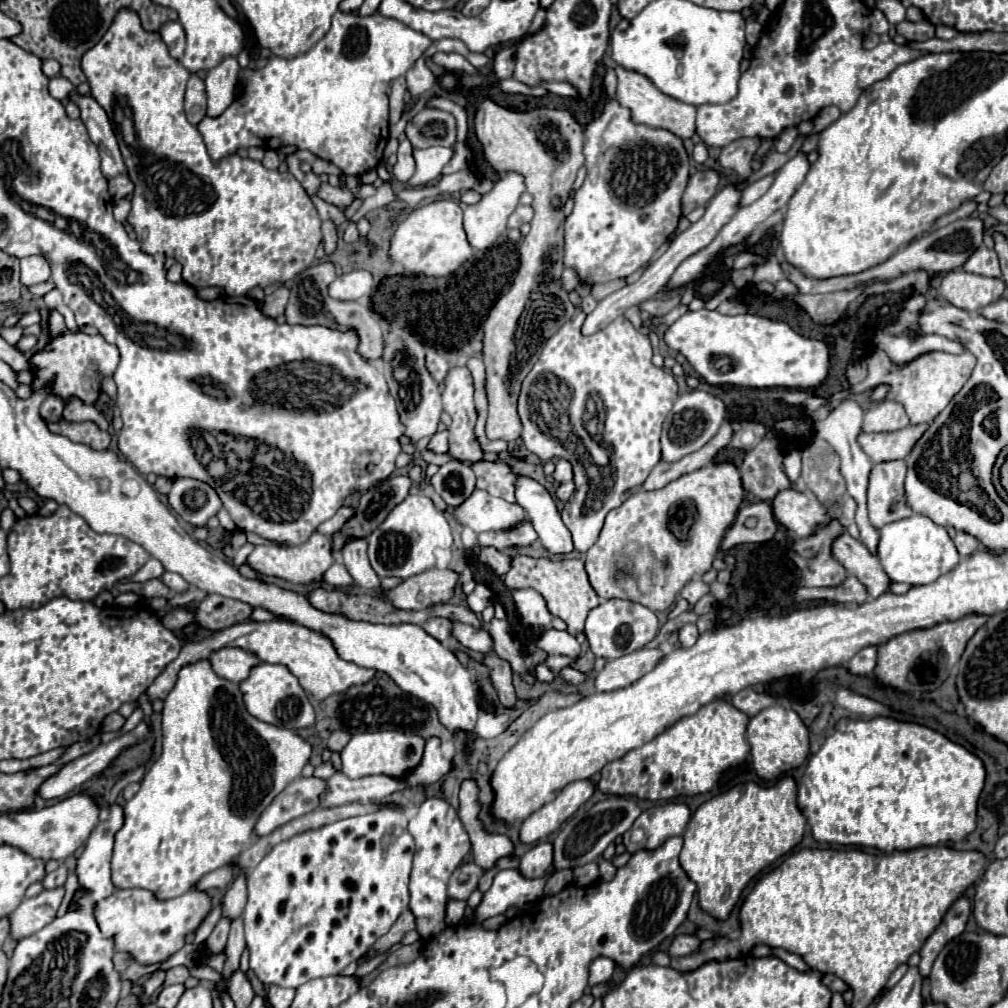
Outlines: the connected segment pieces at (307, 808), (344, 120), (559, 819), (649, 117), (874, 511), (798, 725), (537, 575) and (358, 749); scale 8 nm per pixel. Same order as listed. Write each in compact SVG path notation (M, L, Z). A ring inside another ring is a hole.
M300 777L292 781L264 811L256 823L256 835L268 835L276 827L302 817L320 807L320 795L326 791L328 781L320 777Z
M336 11L330 31L308 53L294 59L272 57L262 69L240 69L240 93L236 101L232 101L222 115L204 117L196 125L204 137L210 159L218 165L220 159L234 155L240 147L280 149L284 145L296 145L334 163L342 171L340 183L346 187L348 175L360 177L382 161L382 151L388 141L388 83L404 75L420 55L426 53L430 43L432 41L424 33L418 33L396 19L378 13L358 17L356 13Z
M576 781L570 783L568 787L562 789L562 793L546 803L542 809L538 809L536 813L532 813L520 827L520 843L532 845L544 837L548 837L550 833L554 833L568 817L572 817L578 807L582 803L586 803L590 799L590 795L594 793L594 787L590 781Z
M618 65L616 75L618 75L616 97L624 107L628 107L632 111L632 119L636 119L636 123L668 129L668 131L680 135L682 139L688 139L694 135L694 131L696 131L696 107L694 105L688 105L688 103L682 103L678 99L664 95L646 75L642 75L638 71L630 71L630 69L624 69L622 65Z
M904 459L884 461L872 467L868 483L868 515L876 529L912 515L904 491L906 473L908 467Z
M772 705L768 709L762 709L756 713L748 723L748 741L750 741L750 753L752 753L752 765L758 773L758 777L770 781L782 773L786 773L792 767L798 767L808 751L808 729L802 723L800 715L794 709L784 709L782 705Z
M514 555L510 571L504 577L504 583L508 589L538 591L544 597L548 611L554 617L562 619L568 625L568 631L572 635L584 631L584 621L586 621L588 611L592 607L596 607L596 603L600 603L600 597L592 589L590 581L588 581L588 573L584 571L584 563L578 557L564 559L564 561L550 561L550 559L532 559L532 557L524 557L524 555Z
M374 731L374 733L356 733L342 749L342 773L350 779L366 777L366 775L402 775L404 771L412 771L420 761L424 751L424 739L418 735L406 735L402 731Z

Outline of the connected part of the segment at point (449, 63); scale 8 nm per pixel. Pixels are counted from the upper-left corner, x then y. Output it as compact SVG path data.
M436 53L434 61L442 65L446 71L464 71L464 73L476 73L476 69L458 53Z

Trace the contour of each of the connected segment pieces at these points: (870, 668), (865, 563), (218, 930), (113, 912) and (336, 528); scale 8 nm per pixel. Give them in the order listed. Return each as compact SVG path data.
M870 645L870 647L864 647L862 651L858 651L848 661L848 669L850 669L850 673L856 673L856 675L872 675L876 669L876 661L878 661L878 647Z
M844 533L832 545L832 555L846 567L850 575L854 575L868 589L870 597L880 597L888 591L888 585L892 581L884 573L878 557L870 553L862 541L856 541L848 533Z
M220 917L220 921L216 923L212 935L210 935L208 941L206 941L206 949L210 949L210 951L222 951L222 949L224 949L226 941L228 941L230 923L232 923L230 917Z
M194 887L188 893L168 901L158 901L150 891L144 889L118 889L114 895L100 901L96 907L96 921L106 937L116 939L116 951L126 951L140 963L156 963L182 949L184 935L188 931L194 933L208 911L210 897Z
M344 505L344 507L340 507L340 511L338 511L332 519L324 521L324 523L318 527L318 531L324 533L326 537L334 537L336 533L342 533L344 525L354 517L354 513L356 513L354 507L346 507L346 505Z

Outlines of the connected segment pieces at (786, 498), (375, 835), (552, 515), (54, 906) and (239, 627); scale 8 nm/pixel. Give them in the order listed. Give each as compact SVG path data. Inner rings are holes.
M788 487L774 497L772 509L776 521L794 537L810 535L816 525L824 525L832 517L812 491L798 491L794 487Z
M378 809L374 813L348 817L330 825L324 825L320 829L304 831L300 835L294 835L288 841L278 843L248 875L248 905L244 909L244 931L246 931L246 945L250 949L250 967L258 975L258 979L266 985L280 985L280 987L300 987L310 979L316 977L328 977L340 973L350 961L360 959L382 935L390 931L394 921L400 917L400 913L410 903L410 869L412 869L412 855L414 855L414 839L408 833L408 817L400 809Z
M522 475L516 483L516 503L526 511L544 549L550 553L570 553L574 549L554 497L540 483Z
M64 887L44 889L38 897L24 899L20 907L10 913L12 923L10 935L18 941L40 931L40 927L48 925L56 917L62 899L64 899Z
M272 619L272 621L264 621L264 623L242 621L242 623L236 623L236 625L230 625L230 627L222 629L222 631L216 631L216 633L212 633L210 637L206 637L202 641L186 643L182 647L180 655L146 689L148 701L150 703L156 701L156 699L162 701L168 695L168 691L172 689L172 683L176 681L176 675L178 675L182 665L194 663L198 659L204 659L204 657L208 657L210 653L214 653L214 651L218 651L222 647L240 647L240 649L256 653L266 663L278 663L278 665L288 667L288 671L300 681L300 687L306 693L314 695L314 699L318 699L318 701L330 697L332 693L346 691L348 687L352 687L356 683L366 683L376 673L372 669L364 669L364 667L358 667L354 663L348 663L348 661L340 659L336 655L336 651L332 647L332 641L328 637L324 637L324 635L320 635L316 631L310 631L306 627L300 627L296 623L286 623L282 619Z

